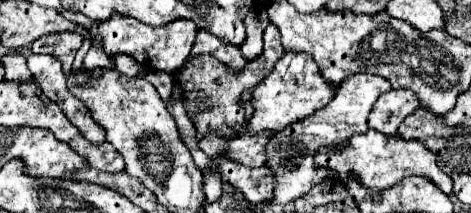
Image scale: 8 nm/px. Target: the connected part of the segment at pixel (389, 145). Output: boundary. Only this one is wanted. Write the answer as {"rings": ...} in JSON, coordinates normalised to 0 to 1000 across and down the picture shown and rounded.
{"rings":[[[796,606],[779,615],[775,634],[758,634],[754,653],[745,653],[745,671],[737,681],[737,709],[715,718],[703,700],[686,700],[677,709],[669,765],[677,784],[703,784],[703,793],[720,793],[720,840],[732,840],[741,822],[741,803],[758,812],[762,850],[775,878],[788,878],[796,897],[822,887],[839,859],[851,850],[851,831],[864,822],[907,822],[945,915],[962,915],[962,850],[953,840],[949,812],[941,812],[928,765],[924,765],[924,718],[911,709],[907,690],[898,690],[894,662],[885,653],[856,653],[851,634],[813,634]]]}

